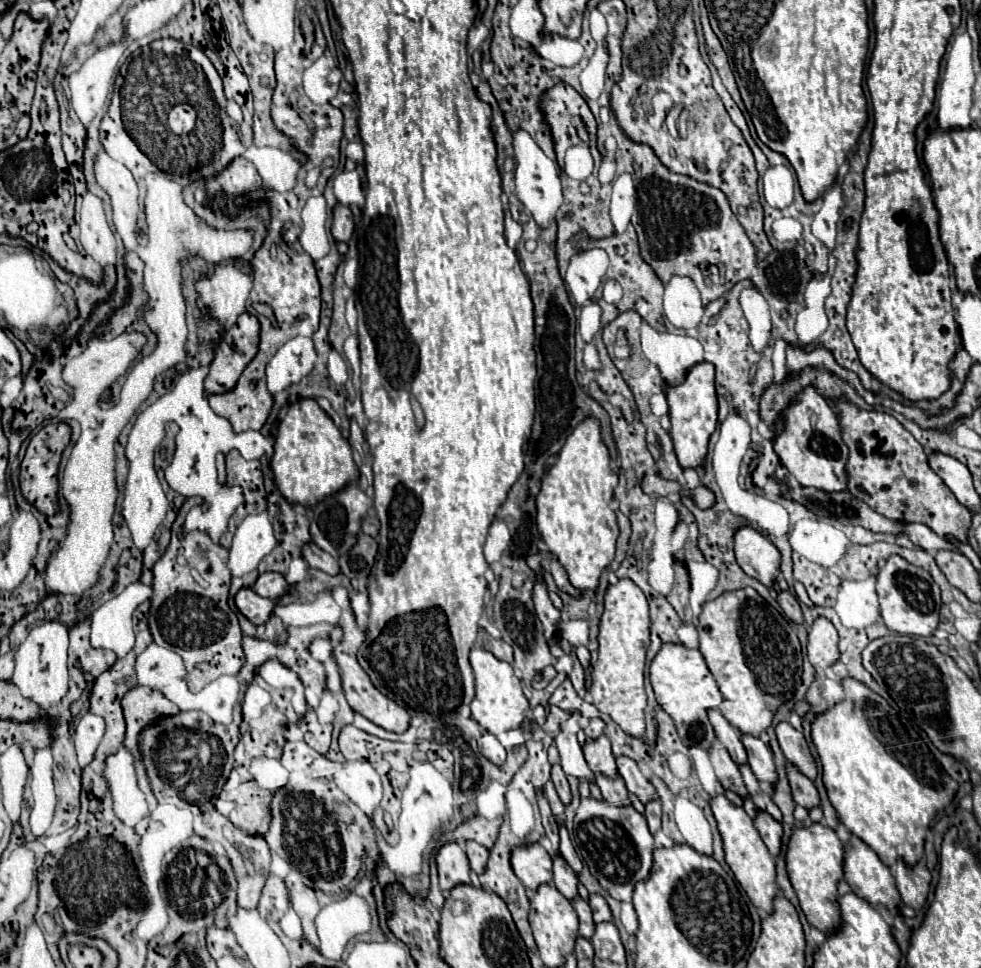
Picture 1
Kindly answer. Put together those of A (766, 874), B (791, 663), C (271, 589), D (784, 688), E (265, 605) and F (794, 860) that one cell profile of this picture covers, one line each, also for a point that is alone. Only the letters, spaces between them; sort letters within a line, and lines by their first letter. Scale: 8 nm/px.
A
B D
C
E
F

